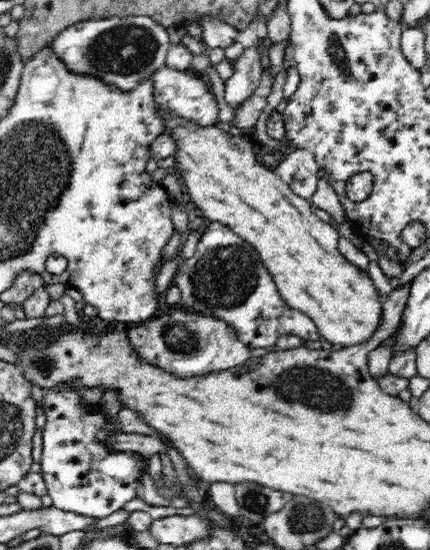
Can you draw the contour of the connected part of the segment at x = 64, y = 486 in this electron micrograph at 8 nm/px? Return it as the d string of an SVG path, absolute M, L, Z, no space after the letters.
M67 389L48 391L45 396L38 397L39 410L47 418L41 431L43 460L39 464L55 508L82 517L102 519L137 497L136 488L141 486L139 478L143 468L136 454L111 452L104 448L104 438L120 432L120 424L105 422L105 414L97 412L99 407L83 403L81 393L77 389Z

